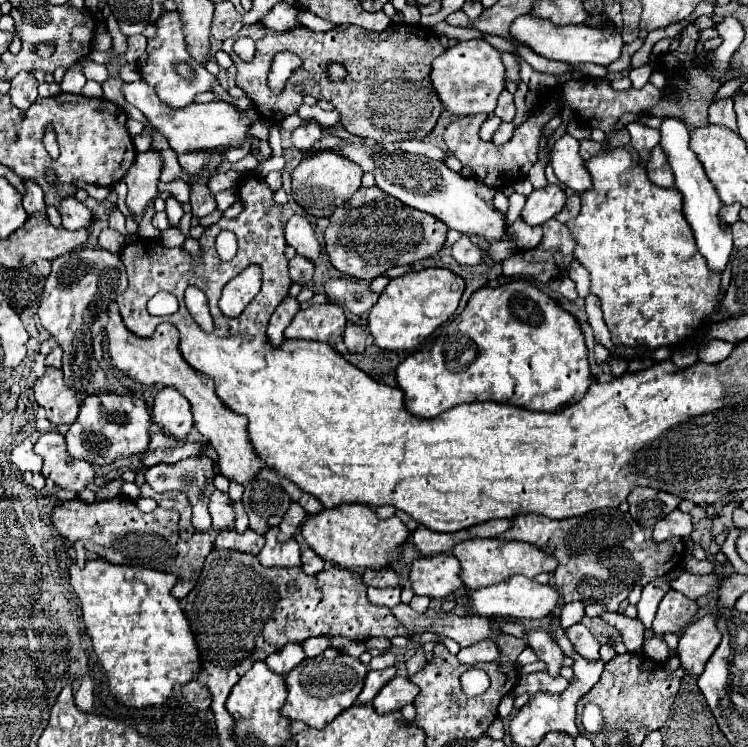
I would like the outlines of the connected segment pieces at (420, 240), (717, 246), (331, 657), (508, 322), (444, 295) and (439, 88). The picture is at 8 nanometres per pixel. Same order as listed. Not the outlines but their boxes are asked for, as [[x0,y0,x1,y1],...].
[[324,186,448,282],[660,118,732,272],[280,648,368,728],[396,280,592,418],[368,268,464,350],[430,40,504,116]]

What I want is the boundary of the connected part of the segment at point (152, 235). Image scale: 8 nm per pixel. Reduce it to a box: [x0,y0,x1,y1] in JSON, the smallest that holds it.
[137,207,160,240]

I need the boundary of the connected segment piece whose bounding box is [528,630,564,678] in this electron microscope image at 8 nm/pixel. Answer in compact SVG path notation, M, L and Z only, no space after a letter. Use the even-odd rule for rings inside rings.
M532 630L528 634L528 644L530 644L530 648L534 648L538 660L542 660L546 664L546 672L550 676L558 678L560 676L560 670L562 670L564 652L554 642L554 638L546 630Z

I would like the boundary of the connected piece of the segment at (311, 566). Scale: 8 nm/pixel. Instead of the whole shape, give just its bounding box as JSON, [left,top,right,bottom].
[302,550,326,576]

